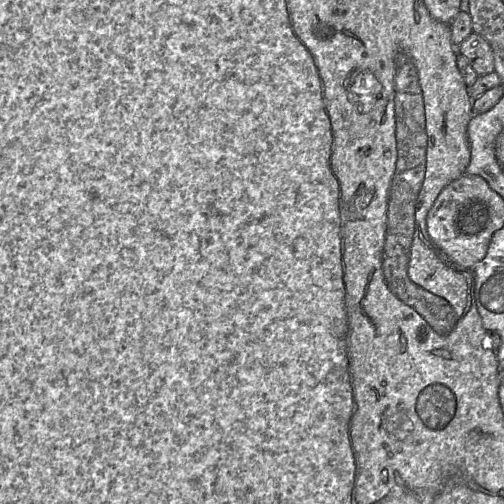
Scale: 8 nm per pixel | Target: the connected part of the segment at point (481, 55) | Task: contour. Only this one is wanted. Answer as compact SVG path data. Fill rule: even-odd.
M471 33L458 47L458 53L466 57L479 76L494 73L494 52L487 40Z

